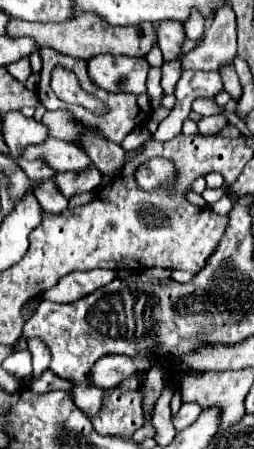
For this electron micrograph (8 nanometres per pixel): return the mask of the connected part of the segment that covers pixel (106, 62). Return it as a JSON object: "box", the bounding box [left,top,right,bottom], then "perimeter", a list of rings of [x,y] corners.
{"box":[89,55,149,93],"perimeter":[[[95,55],[89,63],[89,77],[95,85],[111,93],[147,93],[145,81],[149,65],[143,59],[133,57],[117,57],[117,55]]]}

